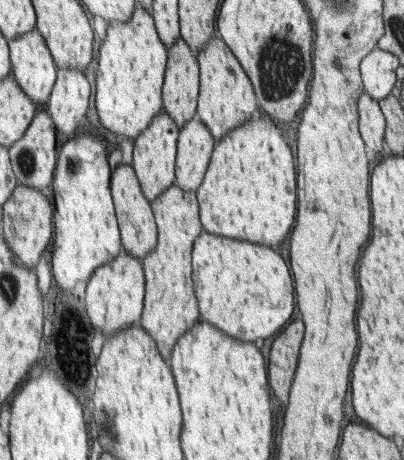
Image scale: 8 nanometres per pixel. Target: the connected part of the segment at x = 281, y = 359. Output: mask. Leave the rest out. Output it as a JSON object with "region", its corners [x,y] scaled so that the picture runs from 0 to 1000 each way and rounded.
{"region":[[[735,691],[691,724],[671,750],[668,837],[681,861],[705,880],[718,874],[718,843],[725,839],[755,722],[757,707],[745,691]]]}

